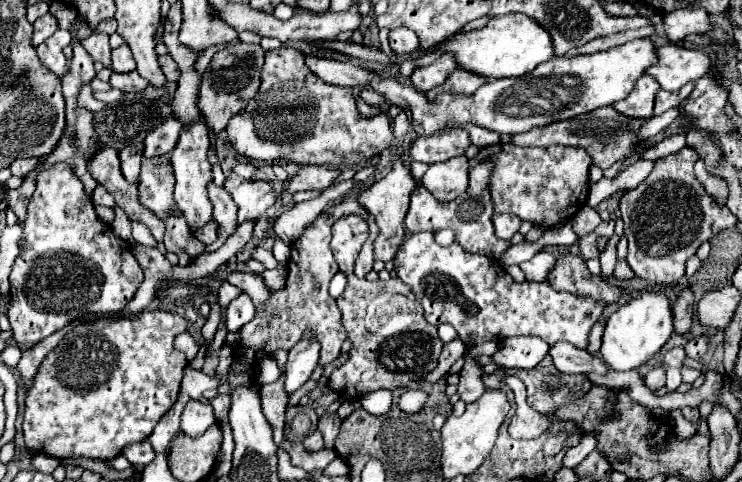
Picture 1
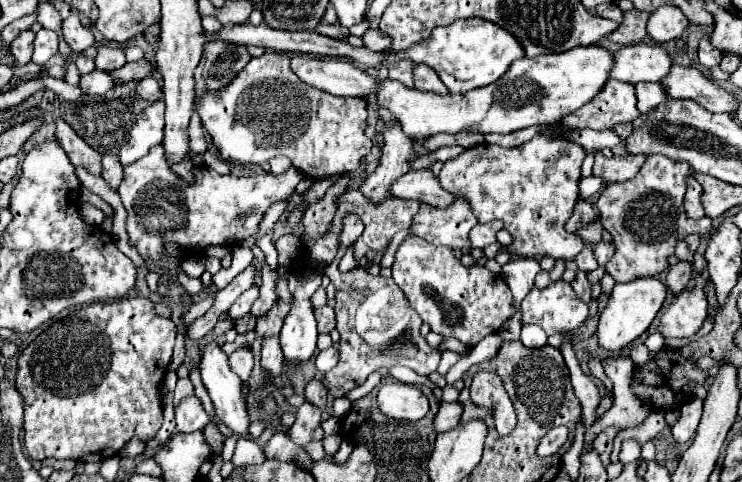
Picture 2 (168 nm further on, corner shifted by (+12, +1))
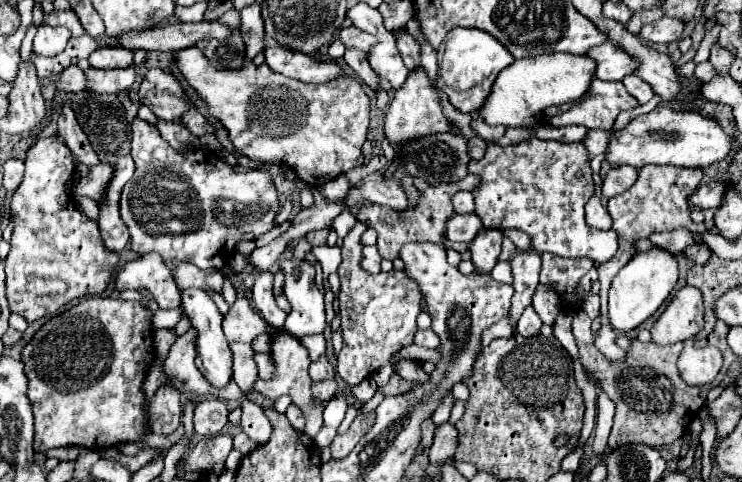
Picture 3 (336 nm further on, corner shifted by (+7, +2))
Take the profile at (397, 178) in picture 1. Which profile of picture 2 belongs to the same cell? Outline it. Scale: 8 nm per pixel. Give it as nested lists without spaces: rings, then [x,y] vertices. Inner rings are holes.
[[[400,125],[388,129],[384,133],[384,147],[380,155],[380,165],[376,167],[374,173],[370,173],[362,183],[360,183],[360,193],[366,195],[372,203],[382,203],[384,199],[390,199],[390,187],[392,183],[404,175],[410,169],[410,159],[412,155],[412,139],[404,135]]]

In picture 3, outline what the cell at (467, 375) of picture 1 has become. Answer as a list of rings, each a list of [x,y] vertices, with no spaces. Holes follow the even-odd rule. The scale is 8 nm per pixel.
[[[445,422],[435,430],[435,440],[429,452],[429,460],[431,464],[443,464],[453,458],[455,450],[457,450],[457,430],[453,424]]]

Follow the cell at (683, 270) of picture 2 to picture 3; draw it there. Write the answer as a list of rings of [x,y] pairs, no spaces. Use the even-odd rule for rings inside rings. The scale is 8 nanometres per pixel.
[[[695,242],[693,246],[689,246],[689,248],[685,250],[685,254],[687,254],[687,258],[689,258],[691,262],[707,262],[713,252],[711,252],[711,248],[709,248],[705,242]]]

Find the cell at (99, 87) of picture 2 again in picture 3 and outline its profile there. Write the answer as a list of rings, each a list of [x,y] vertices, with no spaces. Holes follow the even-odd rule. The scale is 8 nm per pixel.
[[[67,66],[59,74],[59,78],[53,82],[53,86],[63,92],[83,92],[85,90],[85,74],[77,66]]]

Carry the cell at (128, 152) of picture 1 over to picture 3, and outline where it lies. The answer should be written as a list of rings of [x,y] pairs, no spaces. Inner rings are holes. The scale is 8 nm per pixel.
[[[97,164],[89,168],[89,174],[83,176],[77,184],[77,194],[79,196],[89,196],[89,198],[99,198],[105,192],[105,186],[113,174],[113,168],[109,164]]]

